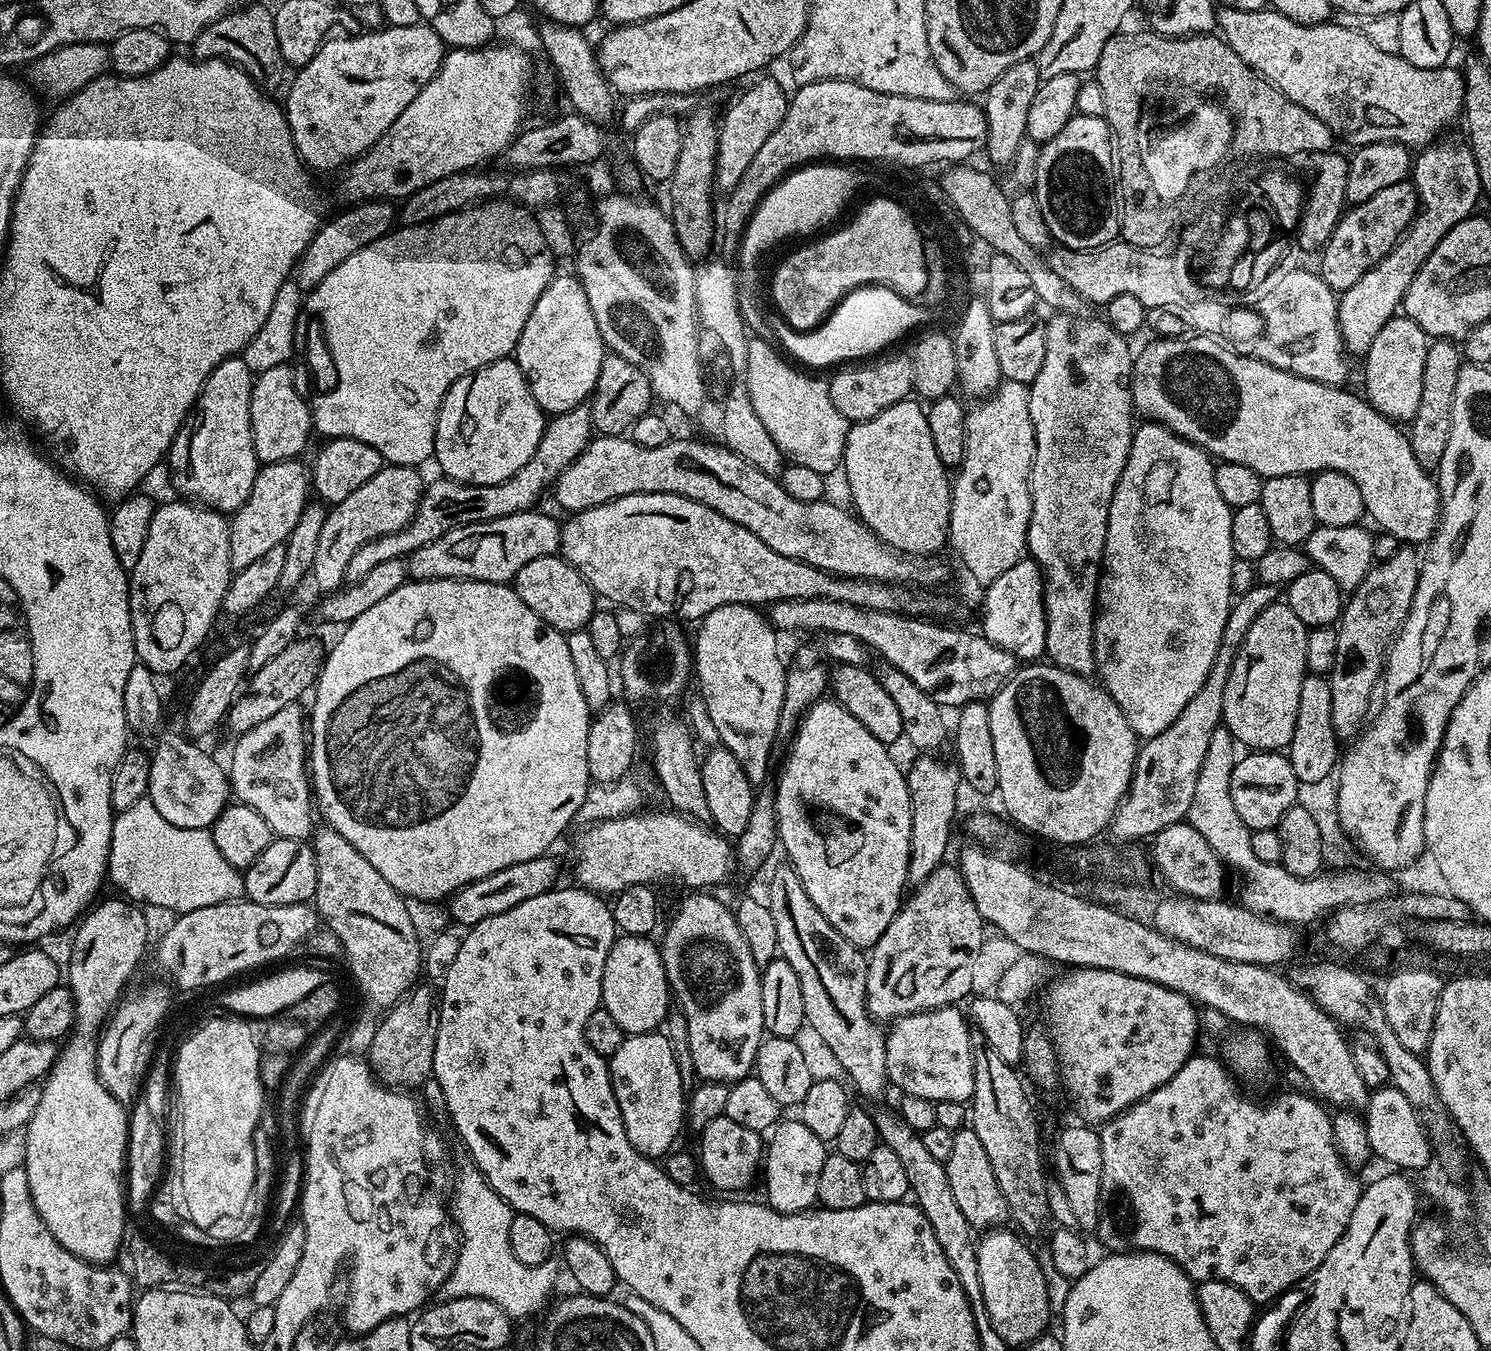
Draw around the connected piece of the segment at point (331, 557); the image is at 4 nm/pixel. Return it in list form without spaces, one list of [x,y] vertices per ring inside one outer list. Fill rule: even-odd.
[[[386,464],[373,478],[358,486],[345,501],[333,505],[327,511],[310,571],[311,579],[314,578],[321,593],[335,592],[345,583],[347,563],[359,546],[394,533],[412,520],[424,489],[419,472],[413,465]]]

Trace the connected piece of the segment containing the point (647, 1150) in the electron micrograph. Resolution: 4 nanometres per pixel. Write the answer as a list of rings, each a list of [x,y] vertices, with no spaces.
[[[663,1031],[625,1035],[622,1046],[608,1060],[614,1098],[622,1110],[626,1138],[643,1156],[664,1158],[673,1151],[680,1127],[686,1124],[686,1093],[679,1077],[673,1051]]]

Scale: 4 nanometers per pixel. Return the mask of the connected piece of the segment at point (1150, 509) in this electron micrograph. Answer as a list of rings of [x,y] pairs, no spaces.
[[[1144,422],[1133,431],[1130,454],[1126,458],[1126,466],[1122,470],[1122,478],[1118,478],[1118,486],[1114,490],[1114,498],[1110,502],[1110,514],[1106,522],[1106,546],[1104,547],[1104,563],[1100,570],[1100,586],[1096,589],[1096,621],[1094,622],[1094,658],[1096,659],[1095,675],[1104,691],[1109,692],[1114,702],[1126,714],[1126,722],[1136,731],[1137,737],[1147,738],[1154,734],[1162,734],[1178,714],[1186,707],[1186,702],[1202,690],[1202,682],[1206,682],[1206,674],[1210,674],[1210,666],[1218,654],[1218,646],[1222,642],[1222,630],[1226,630],[1226,618],[1230,614],[1230,606],[1234,599],[1232,592],[1232,543],[1230,542],[1230,522],[1233,509],[1228,507],[1226,498],[1218,491],[1216,481],[1216,464],[1197,444],[1191,444],[1178,434],[1174,434],[1165,424]]]

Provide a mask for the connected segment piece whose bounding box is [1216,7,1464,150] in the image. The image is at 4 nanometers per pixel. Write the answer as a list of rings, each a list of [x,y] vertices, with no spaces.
[[[1221,7],[1216,13],[1216,23],[1222,33],[1223,40],[1231,46],[1234,54],[1238,54],[1238,58],[1242,58],[1242,62],[1246,62],[1246,66],[1250,66],[1259,76],[1269,80],[1277,90],[1286,94],[1286,98],[1290,98],[1290,102],[1298,102],[1298,106],[1302,106],[1302,110],[1310,110],[1310,114],[1314,114],[1314,118],[1326,122],[1326,126],[1332,131],[1332,135],[1337,141],[1345,140],[1346,143],[1352,144],[1351,146],[1356,148],[1364,148],[1367,144],[1403,144],[1409,150],[1423,150],[1443,133],[1440,132],[1443,128],[1448,128],[1455,120],[1457,123],[1461,119],[1464,110],[1464,78],[1457,69],[1455,72],[1452,66],[1419,68],[1406,62],[1399,54],[1378,50],[1378,46],[1374,46],[1374,42],[1370,42],[1370,38],[1366,38],[1366,34],[1358,34],[1358,30],[1338,26],[1335,22],[1299,24],[1275,10],[1251,12],[1250,10],[1230,10]]]

